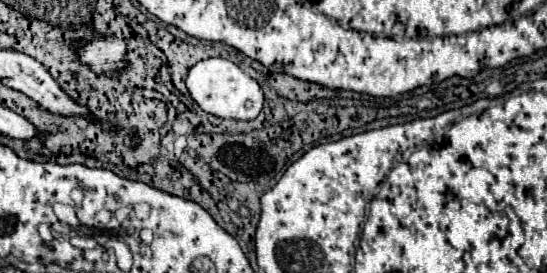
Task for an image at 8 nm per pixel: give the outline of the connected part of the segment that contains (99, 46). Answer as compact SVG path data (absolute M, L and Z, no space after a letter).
M92 29L90 39L78 39L70 43L74 55L82 65L88 65L92 73L98 77L116 77L128 67L126 49L128 39L120 39L114 35L104 35Z

